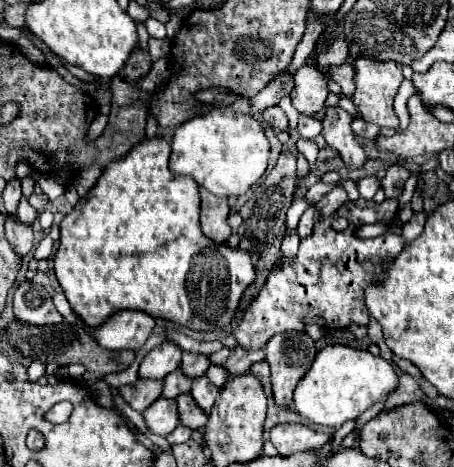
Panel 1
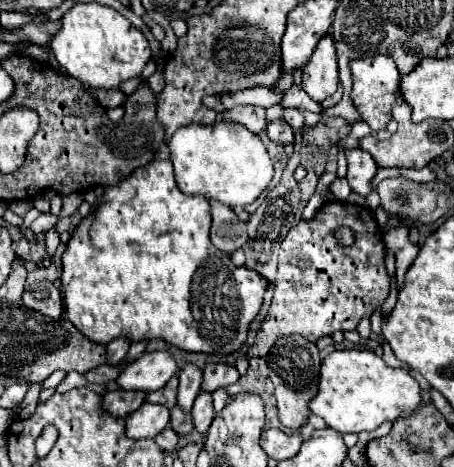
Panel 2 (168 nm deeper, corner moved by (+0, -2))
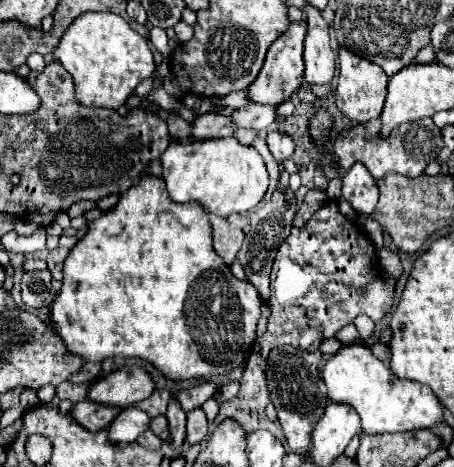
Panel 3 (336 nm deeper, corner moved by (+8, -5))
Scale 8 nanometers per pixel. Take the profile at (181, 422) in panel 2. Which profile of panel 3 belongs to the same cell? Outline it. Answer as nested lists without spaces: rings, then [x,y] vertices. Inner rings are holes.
[[[156,416],[156,418],[152,418],[152,422],[150,422],[150,430],[152,430],[158,438],[168,440],[170,430],[168,430],[168,420],[166,420],[166,416]]]

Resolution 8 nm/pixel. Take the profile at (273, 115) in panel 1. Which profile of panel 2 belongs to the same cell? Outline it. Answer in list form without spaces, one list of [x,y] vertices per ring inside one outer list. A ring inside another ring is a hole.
[[[284,119],[272,121],[272,123],[266,127],[266,133],[268,133],[270,141],[274,141],[274,143],[278,143],[278,145],[294,143],[294,131],[292,131],[292,127],[288,127],[288,123],[284,123]]]

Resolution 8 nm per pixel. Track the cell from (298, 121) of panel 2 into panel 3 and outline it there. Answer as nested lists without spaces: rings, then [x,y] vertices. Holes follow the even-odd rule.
[[[250,104],[232,114],[238,128],[254,128],[258,132],[268,130],[268,126],[276,122],[276,116],[278,116],[276,108],[264,104]]]

